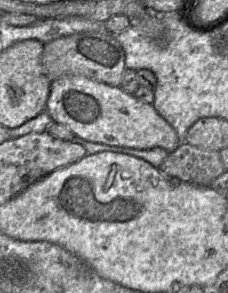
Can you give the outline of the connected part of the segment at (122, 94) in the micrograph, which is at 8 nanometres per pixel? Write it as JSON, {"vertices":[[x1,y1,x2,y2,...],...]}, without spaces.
{"vertices":[[67,75,51,82,46,112,53,122,67,126,75,136,94,143,138,150,161,147,169,153,181,144,175,129,156,111,153,104,140,101,121,86,110,86,84,76]]}

